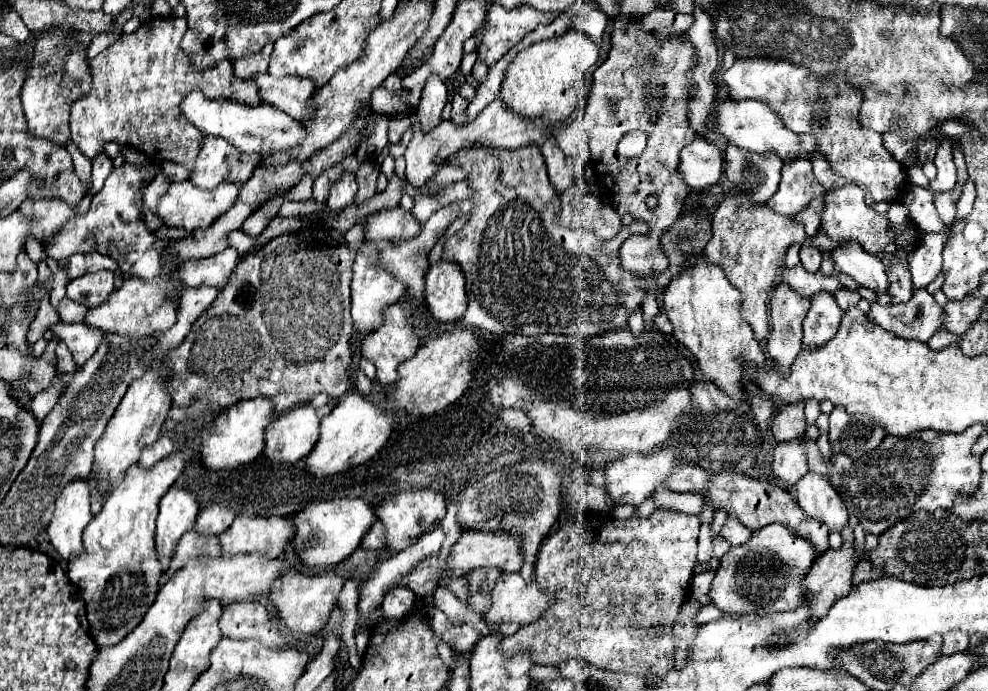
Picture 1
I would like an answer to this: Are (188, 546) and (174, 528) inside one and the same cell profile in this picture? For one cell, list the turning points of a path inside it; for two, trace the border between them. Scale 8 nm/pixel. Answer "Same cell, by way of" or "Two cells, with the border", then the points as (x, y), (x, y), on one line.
Two cells, with the border (163, 573), (169, 570), (174, 550), (177, 549), (178, 542), (182, 539), (182, 536), (194, 529)

